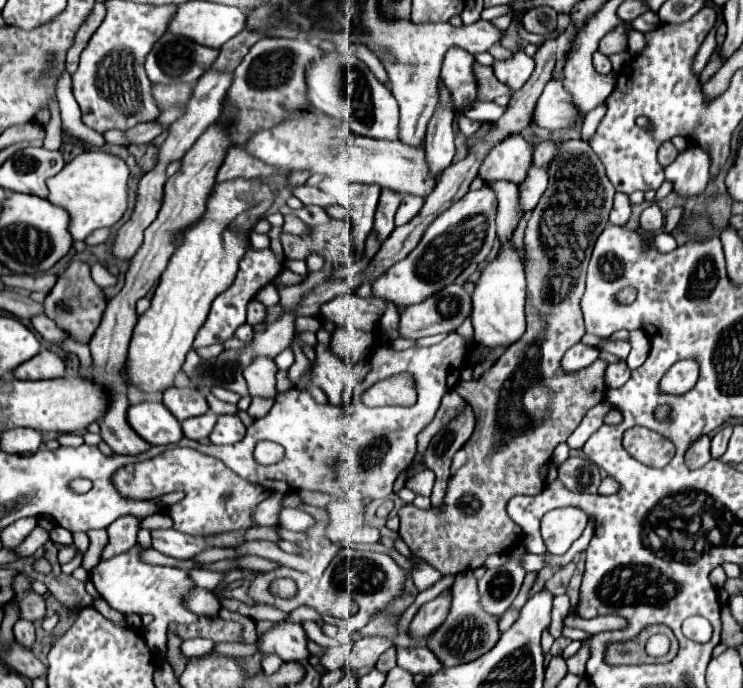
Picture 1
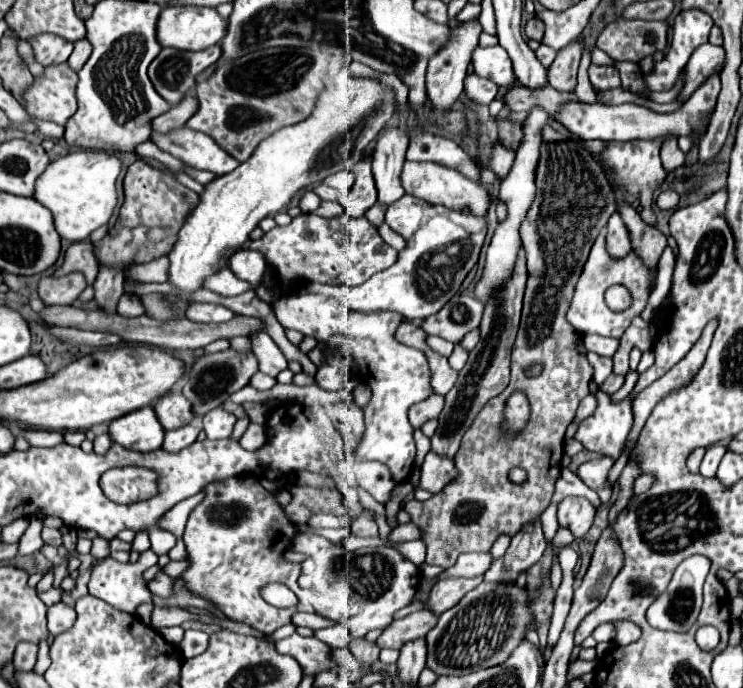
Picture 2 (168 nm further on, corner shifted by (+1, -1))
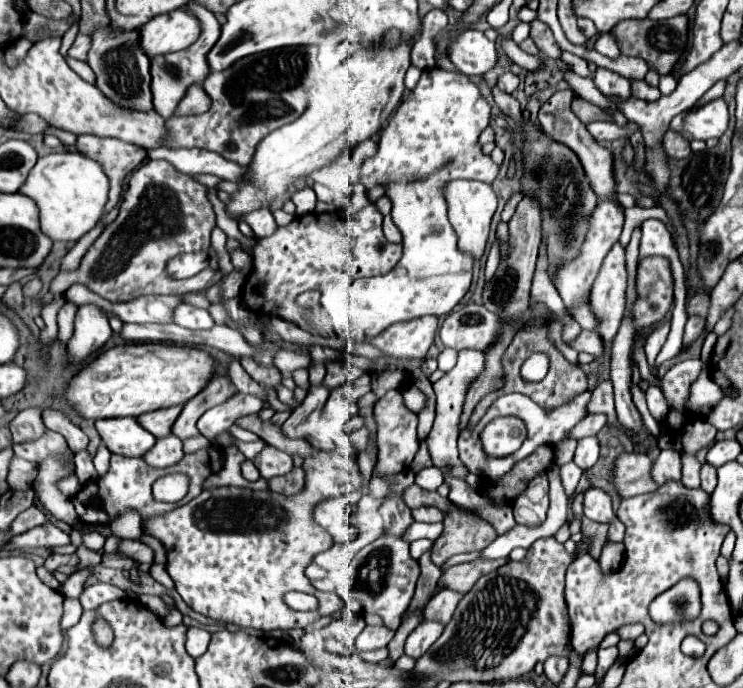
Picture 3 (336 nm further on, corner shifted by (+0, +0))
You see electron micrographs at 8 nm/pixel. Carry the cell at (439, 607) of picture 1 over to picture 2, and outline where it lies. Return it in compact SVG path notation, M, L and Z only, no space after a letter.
M447 578L437 582L427 598L427 610L433 610L433 614L441 616L445 610L449 610L453 604L457 604L465 592L473 590L483 578Z

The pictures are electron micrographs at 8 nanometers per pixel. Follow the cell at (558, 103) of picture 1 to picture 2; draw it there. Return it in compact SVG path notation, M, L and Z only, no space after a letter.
M711 74L695 92L693 96L683 104L683 108L669 112L669 114L657 114L645 106L639 104L619 104L619 106L603 106L603 104L585 104L581 100L571 100L563 102L557 114L553 116L555 122L561 122L575 138L579 140L651 140L657 136L665 134L675 134L675 136L689 136L691 132L703 132L709 124L709 114L715 108L717 94L721 90L719 74Z

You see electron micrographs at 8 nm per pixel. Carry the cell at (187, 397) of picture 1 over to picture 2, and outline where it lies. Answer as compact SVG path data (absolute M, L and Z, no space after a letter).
M165 394L153 406L157 410L157 418L165 430L175 430L193 422L195 414L191 410L191 402L183 394Z

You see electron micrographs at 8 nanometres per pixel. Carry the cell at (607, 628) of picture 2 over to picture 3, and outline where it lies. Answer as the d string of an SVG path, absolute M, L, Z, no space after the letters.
M630 623L630 625L620 627L618 633L620 633L622 639L636 639L636 637L640 637L644 633L644 625L642 623Z

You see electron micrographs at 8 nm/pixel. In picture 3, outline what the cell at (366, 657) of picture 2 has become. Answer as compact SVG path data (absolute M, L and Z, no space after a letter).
M368 625L358 641L356 641L356 647L358 651L370 651L370 649L380 649L380 647L386 647L390 643L390 639L394 637L396 631L388 629L386 625Z

